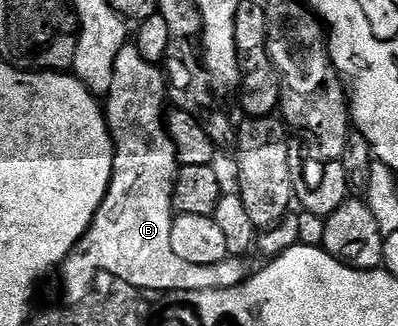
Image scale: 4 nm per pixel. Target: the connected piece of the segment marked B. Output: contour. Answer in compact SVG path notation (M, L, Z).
M137 46L120 50L112 90L104 100L106 123L116 145L114 173L92 226L60 265L62 284L73 298L89 294L100 272L124 278L135 290L147 288L157 294L231 288L246 280L245 259L227 258L212 266L196 266L184 262L172 250L172 222L176 215L174 180L178 176L180 153L166 131L166 88L168 80L163 69L146 61Z

